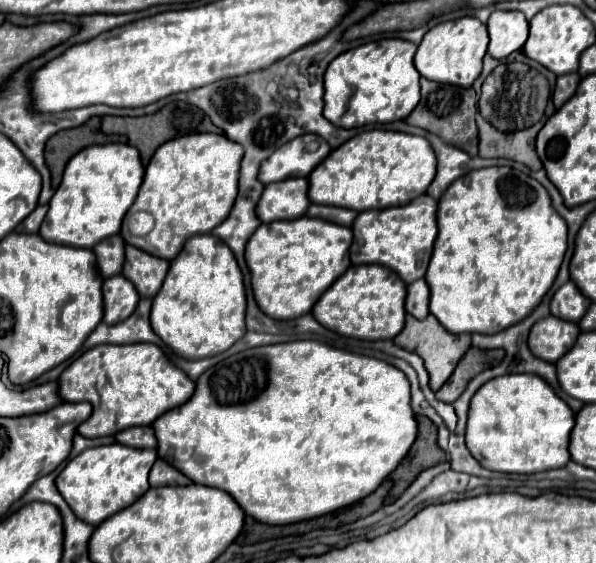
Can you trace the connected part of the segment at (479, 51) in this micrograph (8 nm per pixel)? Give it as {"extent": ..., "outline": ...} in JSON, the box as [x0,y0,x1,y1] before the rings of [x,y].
{"extent":[414,16,488,88],"outline":[[[464,16],[458,20],[440,22],[424,34],[414,58],[414,66],[428,80],[442,84],[450,80],[448,84],[470,88],[478,78],[478,74],[482,72],[482,58],[486,54],[486,48],[488,48],[486,26],[478,18]]]}

